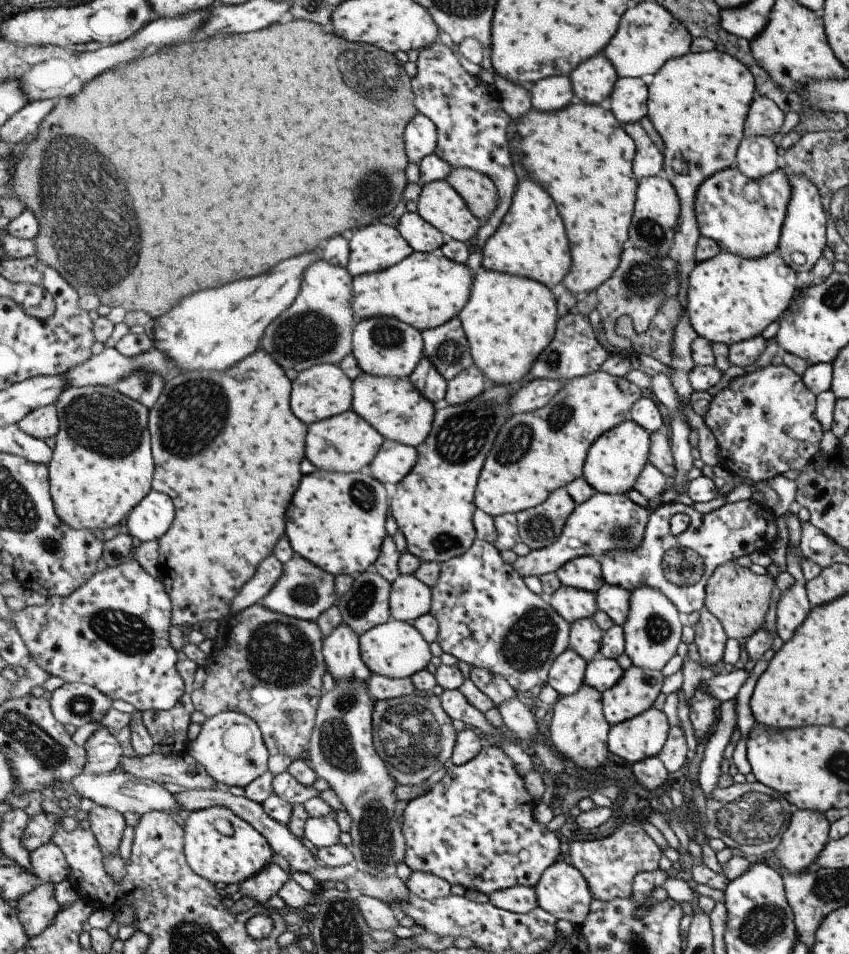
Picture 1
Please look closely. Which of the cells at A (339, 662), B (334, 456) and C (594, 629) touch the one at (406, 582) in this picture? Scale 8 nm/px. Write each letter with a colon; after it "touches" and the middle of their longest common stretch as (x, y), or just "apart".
A: apart
B: apart
C: apart

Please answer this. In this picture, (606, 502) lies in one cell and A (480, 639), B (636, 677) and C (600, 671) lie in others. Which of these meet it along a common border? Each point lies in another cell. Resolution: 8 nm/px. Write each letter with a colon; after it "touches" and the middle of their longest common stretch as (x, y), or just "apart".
A: touches (518, 570)
B: apart
C: apart

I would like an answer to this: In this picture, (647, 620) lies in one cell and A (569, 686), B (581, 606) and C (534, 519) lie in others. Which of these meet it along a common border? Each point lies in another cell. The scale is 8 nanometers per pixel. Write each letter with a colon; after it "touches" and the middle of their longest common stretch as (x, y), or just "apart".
A: apart
B: apart
C: apart

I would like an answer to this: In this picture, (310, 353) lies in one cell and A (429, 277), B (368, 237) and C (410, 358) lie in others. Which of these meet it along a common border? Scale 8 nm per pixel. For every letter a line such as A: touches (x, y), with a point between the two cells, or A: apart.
A: touches (353, 300)
B: touches (350, 272)
C: touches (353, 336)

